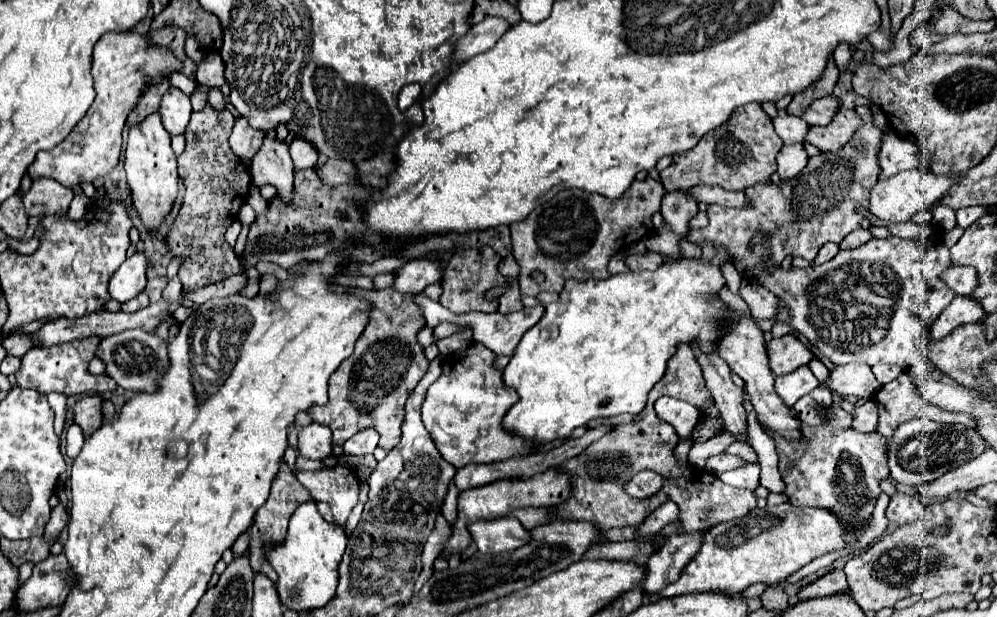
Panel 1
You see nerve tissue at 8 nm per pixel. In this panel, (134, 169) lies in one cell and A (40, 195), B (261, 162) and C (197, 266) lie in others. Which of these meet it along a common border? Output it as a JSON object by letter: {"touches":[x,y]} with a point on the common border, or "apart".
{"A":"apart","B":"apart","C":{"touches":[177,167]}}

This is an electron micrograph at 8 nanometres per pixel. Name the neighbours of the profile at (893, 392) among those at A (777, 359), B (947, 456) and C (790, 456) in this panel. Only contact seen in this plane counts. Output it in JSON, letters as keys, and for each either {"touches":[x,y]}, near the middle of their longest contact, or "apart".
{"A":"apart","B":{"touches":[931,420]},"C":{"touches":[882,435]}}

